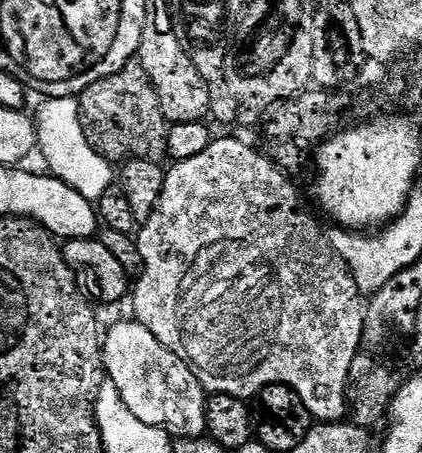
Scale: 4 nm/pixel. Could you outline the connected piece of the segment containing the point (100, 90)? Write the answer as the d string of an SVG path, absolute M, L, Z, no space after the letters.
M130 62L123 70L95 82L79 97L80 115L96 147L113 162L161 162L166 159L169 150L170 125L166 121L165 110L157 97L157 89L150 79L146 65L137 63Z

